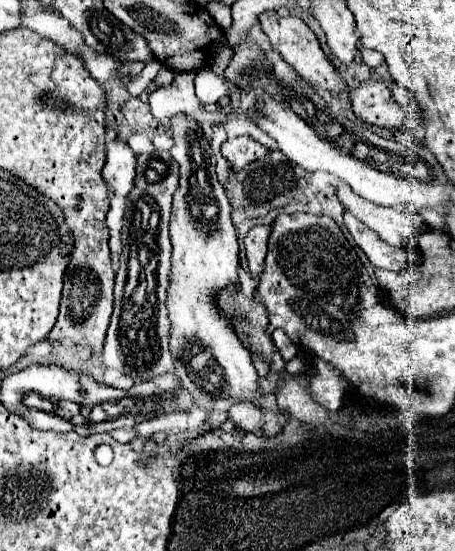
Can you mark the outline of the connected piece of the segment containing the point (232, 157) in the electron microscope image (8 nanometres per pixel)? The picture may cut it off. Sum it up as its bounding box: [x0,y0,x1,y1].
[222,135,268,171]

